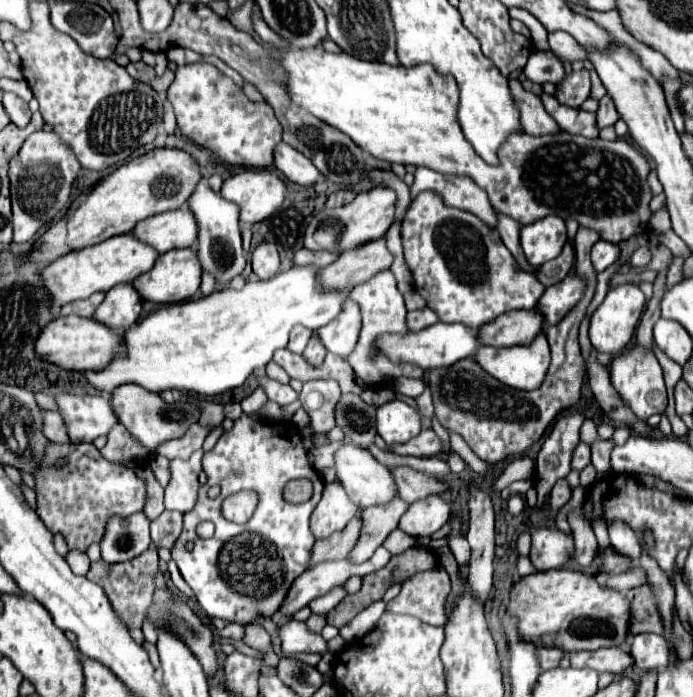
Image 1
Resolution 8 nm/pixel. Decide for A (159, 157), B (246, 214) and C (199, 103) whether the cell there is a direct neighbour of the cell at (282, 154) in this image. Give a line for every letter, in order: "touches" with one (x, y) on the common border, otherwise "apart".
A: apart
B: touches (281, 175)
C: touches (273, 151)

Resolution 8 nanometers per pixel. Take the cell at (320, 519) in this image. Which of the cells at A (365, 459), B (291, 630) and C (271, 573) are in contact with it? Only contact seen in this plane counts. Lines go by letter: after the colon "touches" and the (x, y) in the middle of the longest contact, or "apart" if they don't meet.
A: touches (347, 494)
B: apart
C: touches (312, 512)

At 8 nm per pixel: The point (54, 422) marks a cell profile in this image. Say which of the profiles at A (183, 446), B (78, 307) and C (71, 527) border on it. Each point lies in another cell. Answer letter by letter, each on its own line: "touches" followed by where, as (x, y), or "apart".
A: apart
B: apart
C: touches (57, 441)

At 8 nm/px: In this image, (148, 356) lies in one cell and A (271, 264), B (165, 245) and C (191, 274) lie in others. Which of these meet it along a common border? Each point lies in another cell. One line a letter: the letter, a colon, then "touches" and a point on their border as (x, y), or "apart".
A: touches (266, 280)
B: apart
C: touches (176, 302)

